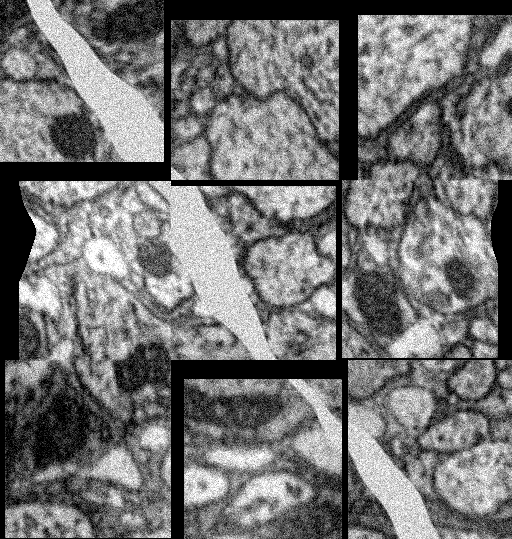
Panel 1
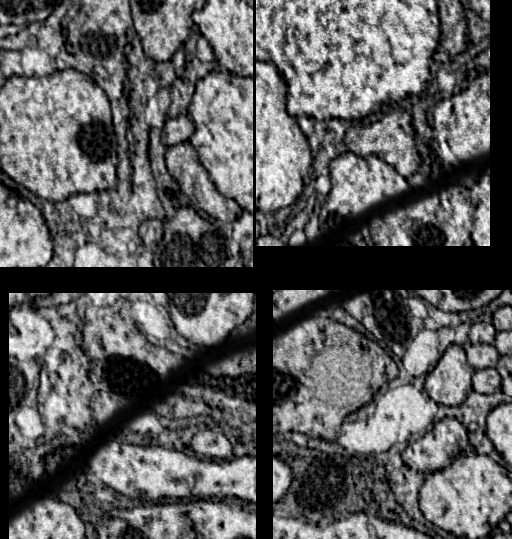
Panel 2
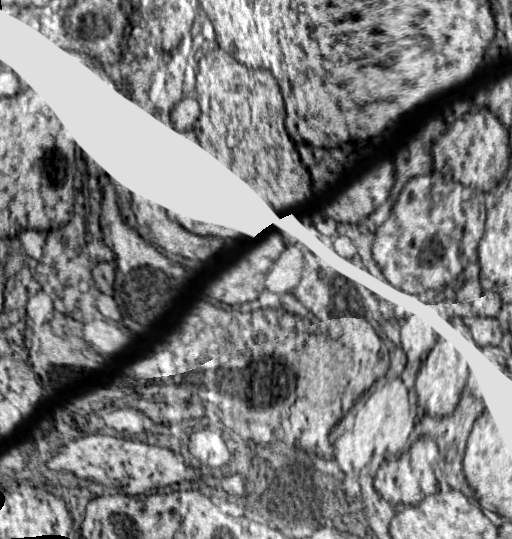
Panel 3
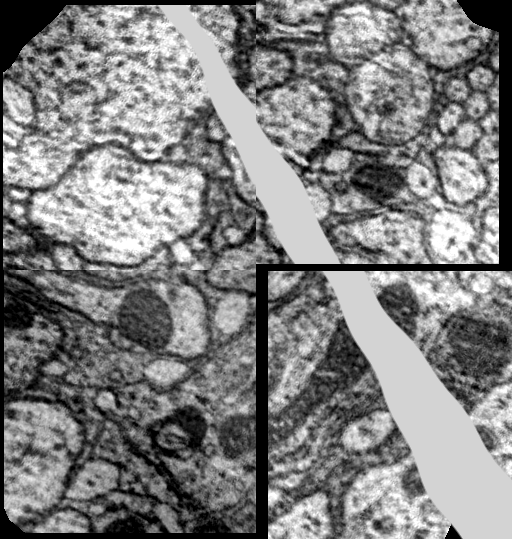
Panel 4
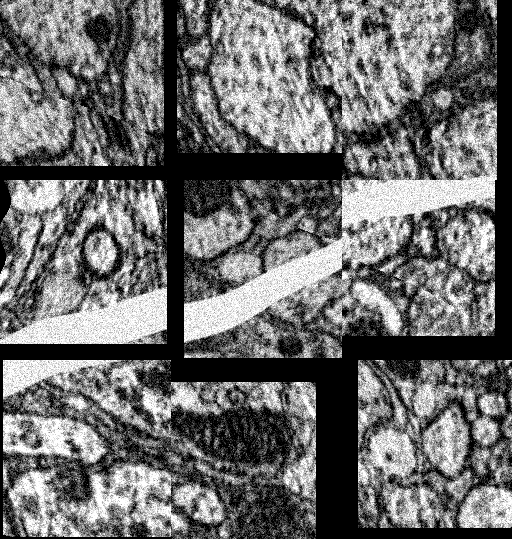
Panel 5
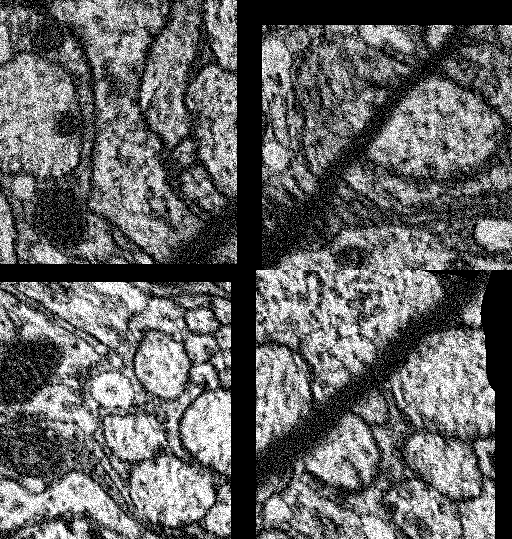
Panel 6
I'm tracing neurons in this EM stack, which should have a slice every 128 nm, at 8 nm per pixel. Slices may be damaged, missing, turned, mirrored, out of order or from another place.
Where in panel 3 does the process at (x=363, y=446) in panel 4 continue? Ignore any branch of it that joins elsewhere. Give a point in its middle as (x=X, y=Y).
(x=208, y=448)

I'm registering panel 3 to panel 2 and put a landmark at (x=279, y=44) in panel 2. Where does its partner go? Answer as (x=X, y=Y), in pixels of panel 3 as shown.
(x=279, y=58)

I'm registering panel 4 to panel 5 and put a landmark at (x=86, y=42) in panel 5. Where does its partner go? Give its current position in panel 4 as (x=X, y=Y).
(x=22, y=332)

